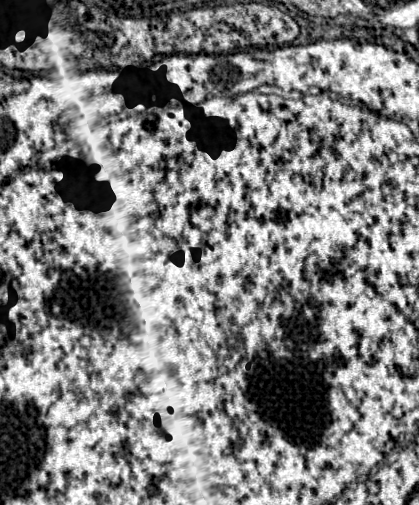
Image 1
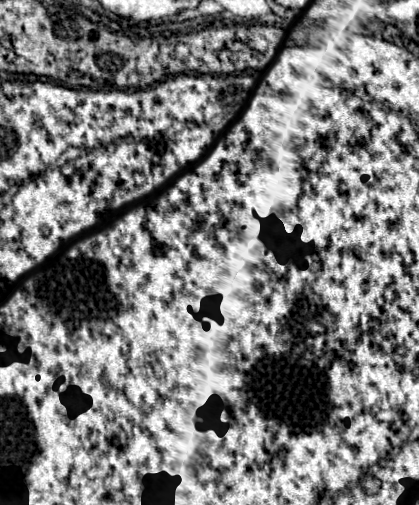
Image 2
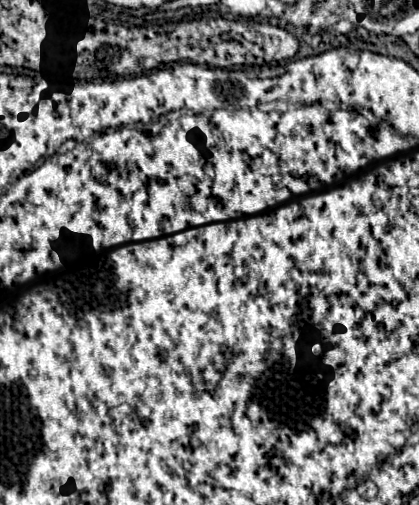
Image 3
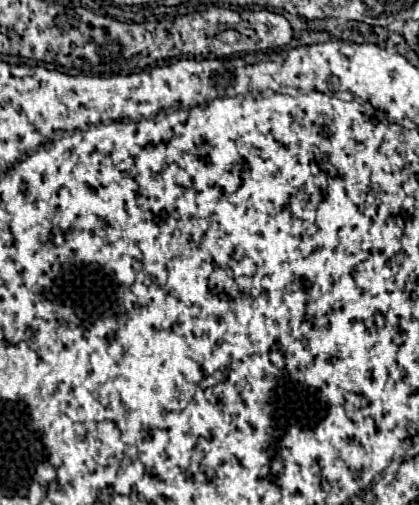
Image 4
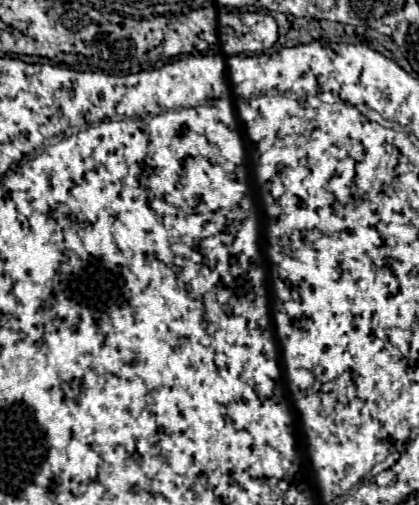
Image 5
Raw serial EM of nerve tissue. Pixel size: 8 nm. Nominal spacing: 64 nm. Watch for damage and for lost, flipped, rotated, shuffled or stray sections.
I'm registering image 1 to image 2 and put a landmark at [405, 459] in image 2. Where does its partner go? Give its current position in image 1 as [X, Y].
[403, 462]

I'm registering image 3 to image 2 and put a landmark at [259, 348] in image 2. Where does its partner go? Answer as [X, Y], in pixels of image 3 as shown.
[259, 352]

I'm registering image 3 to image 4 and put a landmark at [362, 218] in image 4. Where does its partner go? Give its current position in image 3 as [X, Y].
[356, 201]

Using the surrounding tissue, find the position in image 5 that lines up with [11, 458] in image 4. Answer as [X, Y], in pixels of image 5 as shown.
[14, 457]

